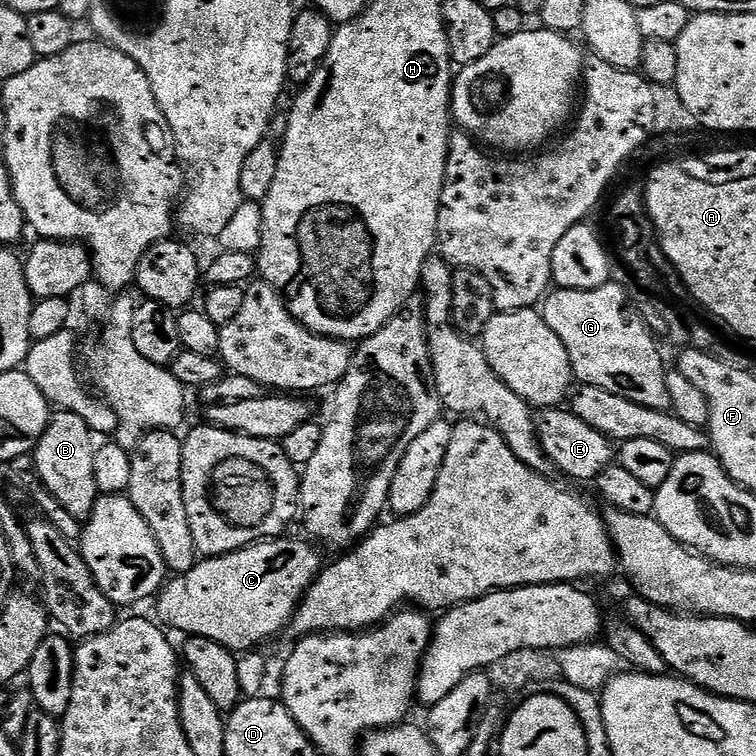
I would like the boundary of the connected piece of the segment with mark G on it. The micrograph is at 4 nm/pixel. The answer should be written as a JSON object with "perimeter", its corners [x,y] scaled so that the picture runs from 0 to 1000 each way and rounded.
{"perimeter":[[[806,373],[787,381],[786,384],[754,384],[753,381],[735,381],[726,385],[725,390],[717,398],[717,417],[722,431],[728,431],[728,437],[733,437],[733,442],[738,442],[738,447],[743,447],[743,458],[749,458],[749,468],[754,468],[754,484],[757,485],[757,496],[767,508],[779,508],[780,511],[791,511],[796,516],[807,516],[807,521],[817,521],[817,526],[828,526],[833,532],[844,532],[844,537],[854,537],[860,542],[870,542],[872,545],[881,545],[888,541],[886,516],[881,516],[881,500],[884,492],[878,487],[878,476],[873,472],[874,456],[870,454],[866,444],[857,438],[857,430],[852,427],[851,422],[836,419],[837,409],[833,406],[833,392],[825,388],[825,381],[813,373]]]}

